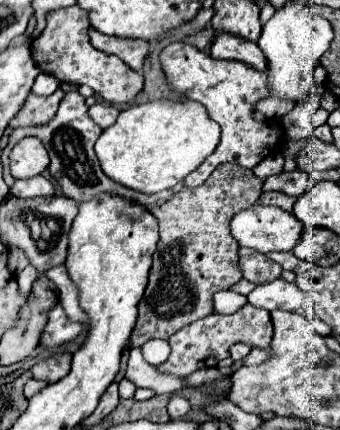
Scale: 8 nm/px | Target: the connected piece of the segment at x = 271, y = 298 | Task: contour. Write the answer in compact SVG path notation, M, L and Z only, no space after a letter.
M282 278L274 280L272 284L260 284L248 294L248 302L252 306L264 308L268 312L278 310L278 308L294 312L294 310L302 308L306 300L308 300L308 296L296 284L284 282Z

